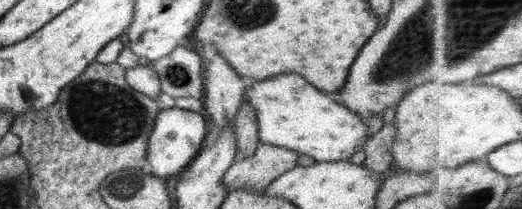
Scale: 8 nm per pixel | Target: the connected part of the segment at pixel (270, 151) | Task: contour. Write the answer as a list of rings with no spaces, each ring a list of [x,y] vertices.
[[[259,142],[252,156],[234,161],[223,176],[223,185],[228,193],[237,188],[263,190],[275,178],[296,168],[298,155],[288,148]]]

